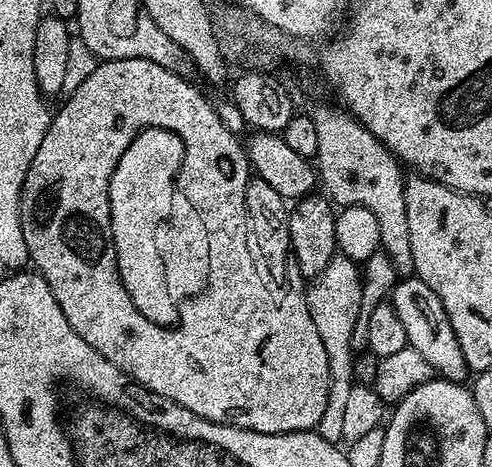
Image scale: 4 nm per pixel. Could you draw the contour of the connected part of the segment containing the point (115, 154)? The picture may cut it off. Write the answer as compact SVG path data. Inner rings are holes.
M118 59L117 61L101 60L90 75L86 75L84 82L67 94L64 106L58 108L52 114L52 122L46 131L46 139L38 146L38 155L34 155L34 163L30 163L30 171L26 171L26 183L22 187L22 199L20 200L20 214L22 215L22 235L26 239L28 248L28 260L34 266L35 272L46 279L50 291L54 291L54 299L58 299L58 307L62 307L62 315L66 315L66 320L98 355L103 355L105 359L110 359L114 367L118 367L127 377L138 382L142 387L146 387L152 393L162 395L182 407L186 411L194 411L196 417L201 417L207 421L213 421L219 425L237 425L240 429L249 429L259 433L306 433L317 428L319 420L322 419L323 411L326 410L327 396L330 395L330 363L327 361L326 350L322 345L321 336L314 325L288 325L280 337L272 337L272 341L256 341L256 333L248 333L252 341L244 341L244 333L240 333L240 341L212 341L212 337L207 335L207 328L200 316L198 307L190 307L188 325L183 331L174 331L171 327L165 327L158 323L146 319L138 307L134 307L134 299L126 295L126 287L122 287L122 279L118 271L118 259L116 258L116 248L114 247L114 235L112 234L112 216L110 215L110 199L108 194L112 192L112 176L114 167L118 167L118 159L130 147L132 140L144 129L165 129L171 133L176 133L180 137L183 133L188 133L188 141L204 141L204 133L210 135L222 135L226 137L226 126L219 118L215 104L204 98L204 93L196 85L191 85L192 81L187 77L180 77L178 74L171 73L165 67L160 67L158 63L148 62L146 59Z

